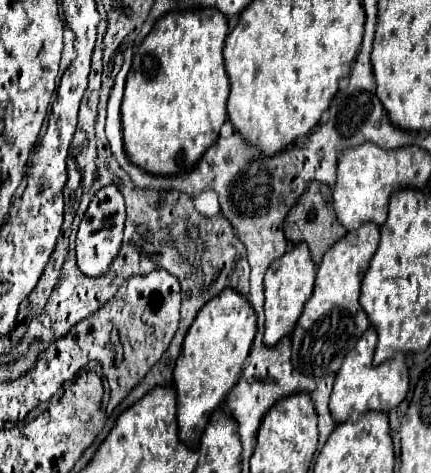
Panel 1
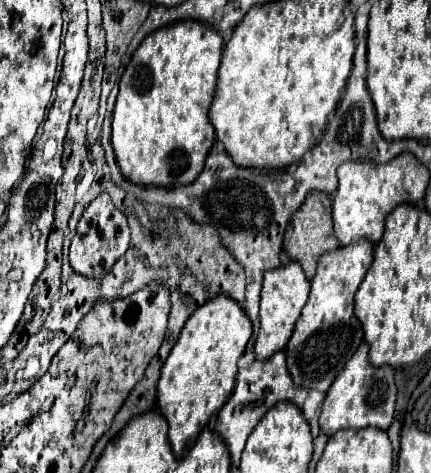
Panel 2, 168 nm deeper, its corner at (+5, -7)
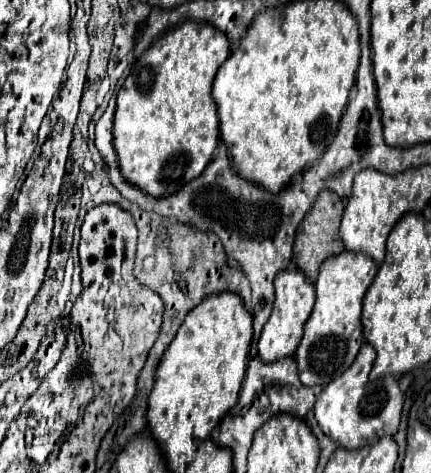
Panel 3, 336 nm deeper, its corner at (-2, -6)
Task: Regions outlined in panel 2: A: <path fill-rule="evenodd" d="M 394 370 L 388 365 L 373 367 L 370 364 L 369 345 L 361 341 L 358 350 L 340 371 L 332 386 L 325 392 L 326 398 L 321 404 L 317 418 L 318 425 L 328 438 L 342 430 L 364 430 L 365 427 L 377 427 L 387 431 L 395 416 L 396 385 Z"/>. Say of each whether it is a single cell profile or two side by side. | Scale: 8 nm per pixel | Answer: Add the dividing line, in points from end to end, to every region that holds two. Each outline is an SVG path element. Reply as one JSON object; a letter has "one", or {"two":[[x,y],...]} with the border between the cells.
{"A":"one"}

